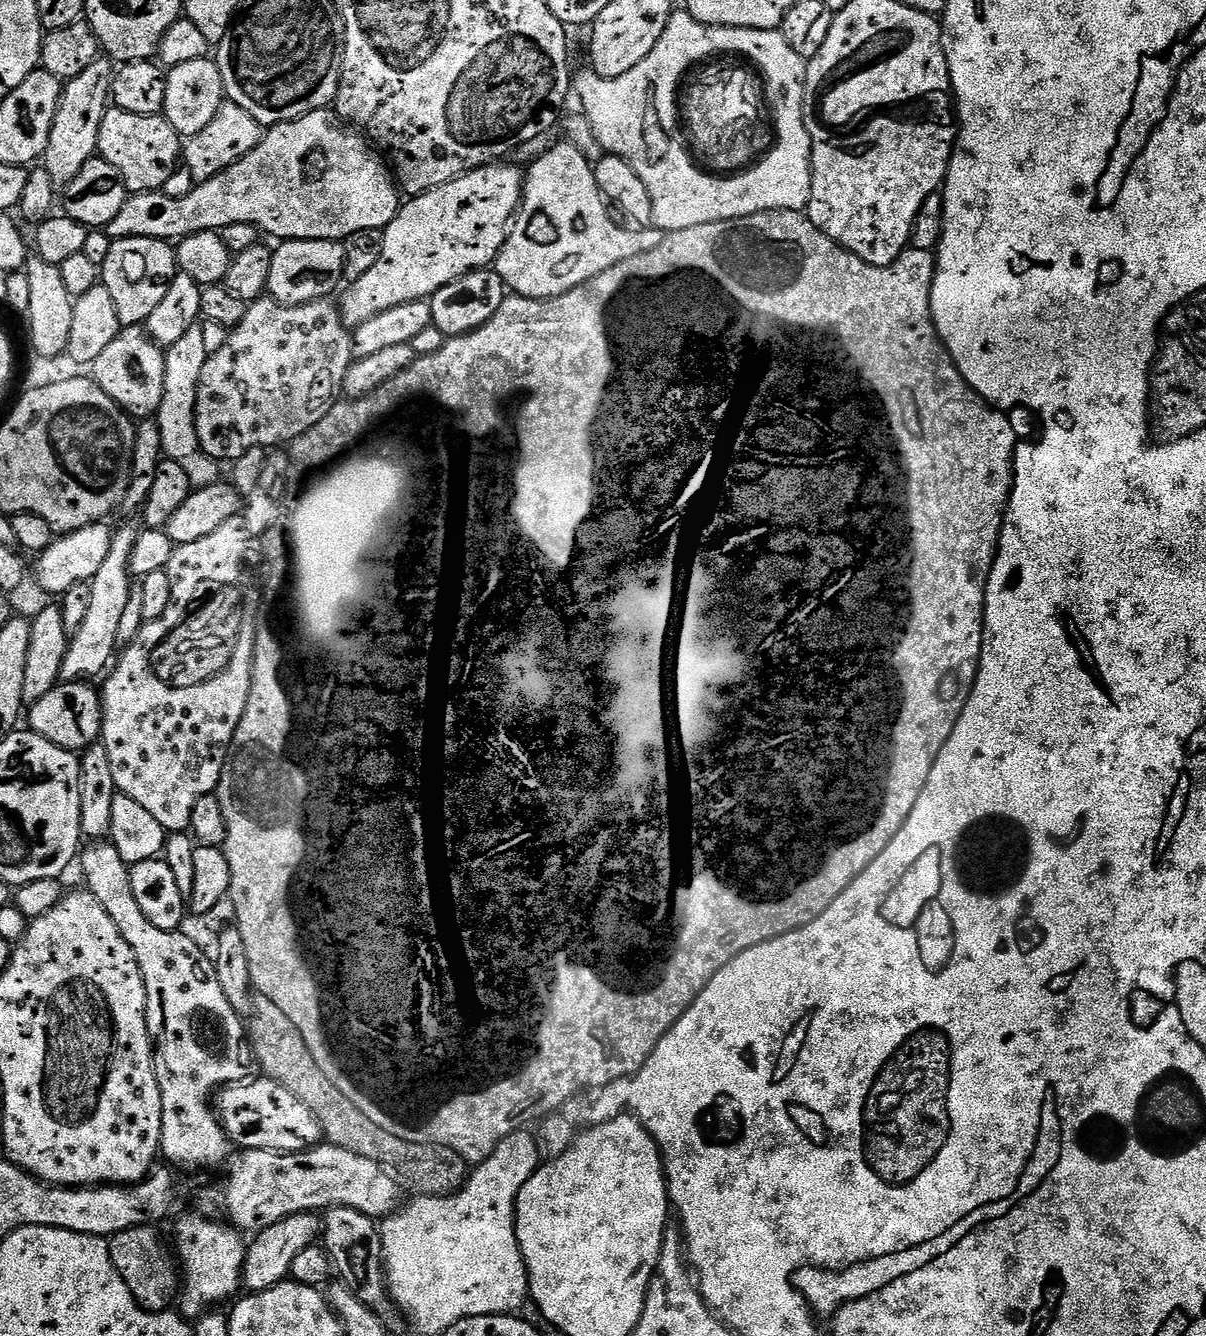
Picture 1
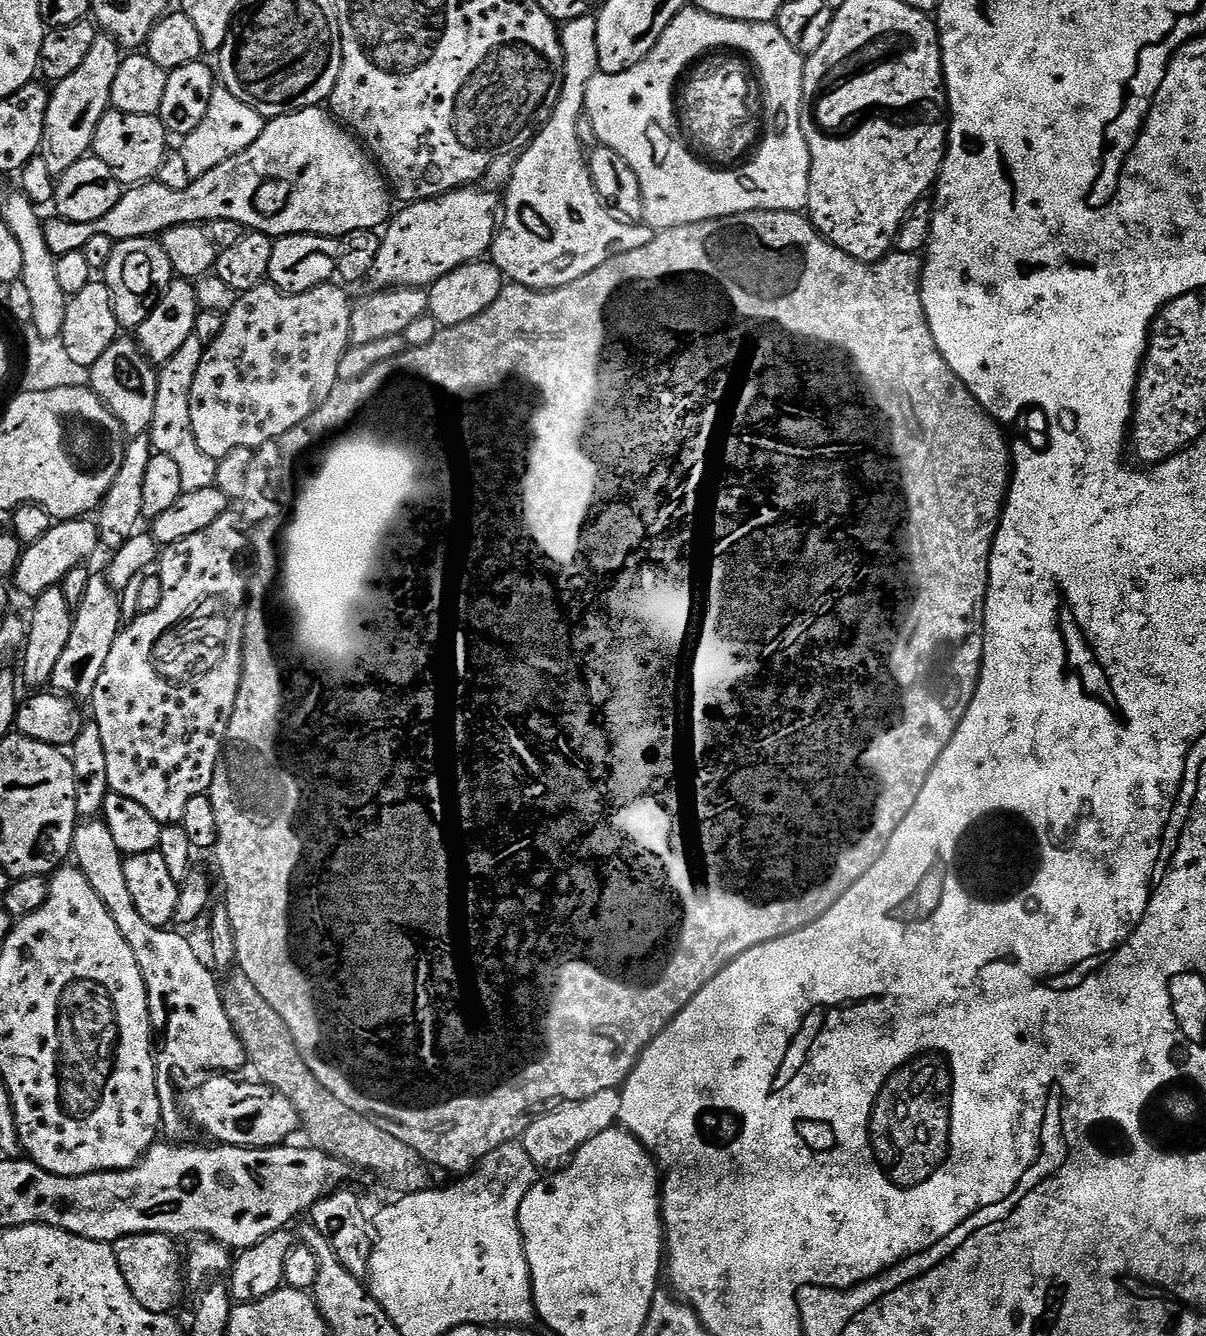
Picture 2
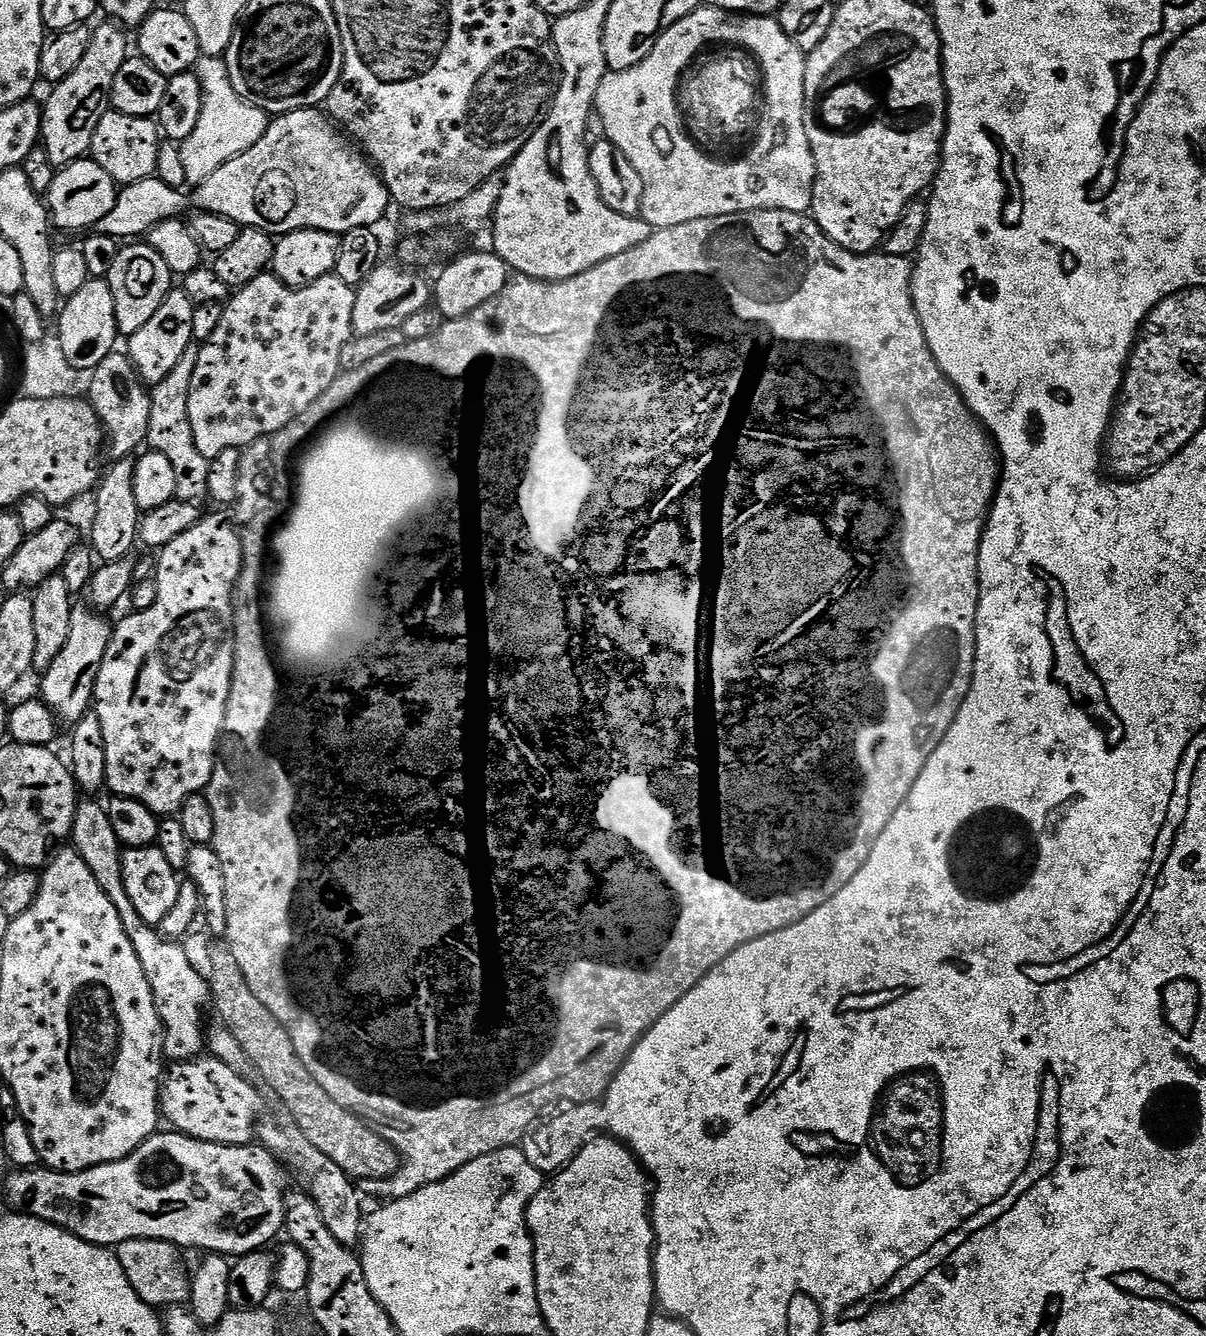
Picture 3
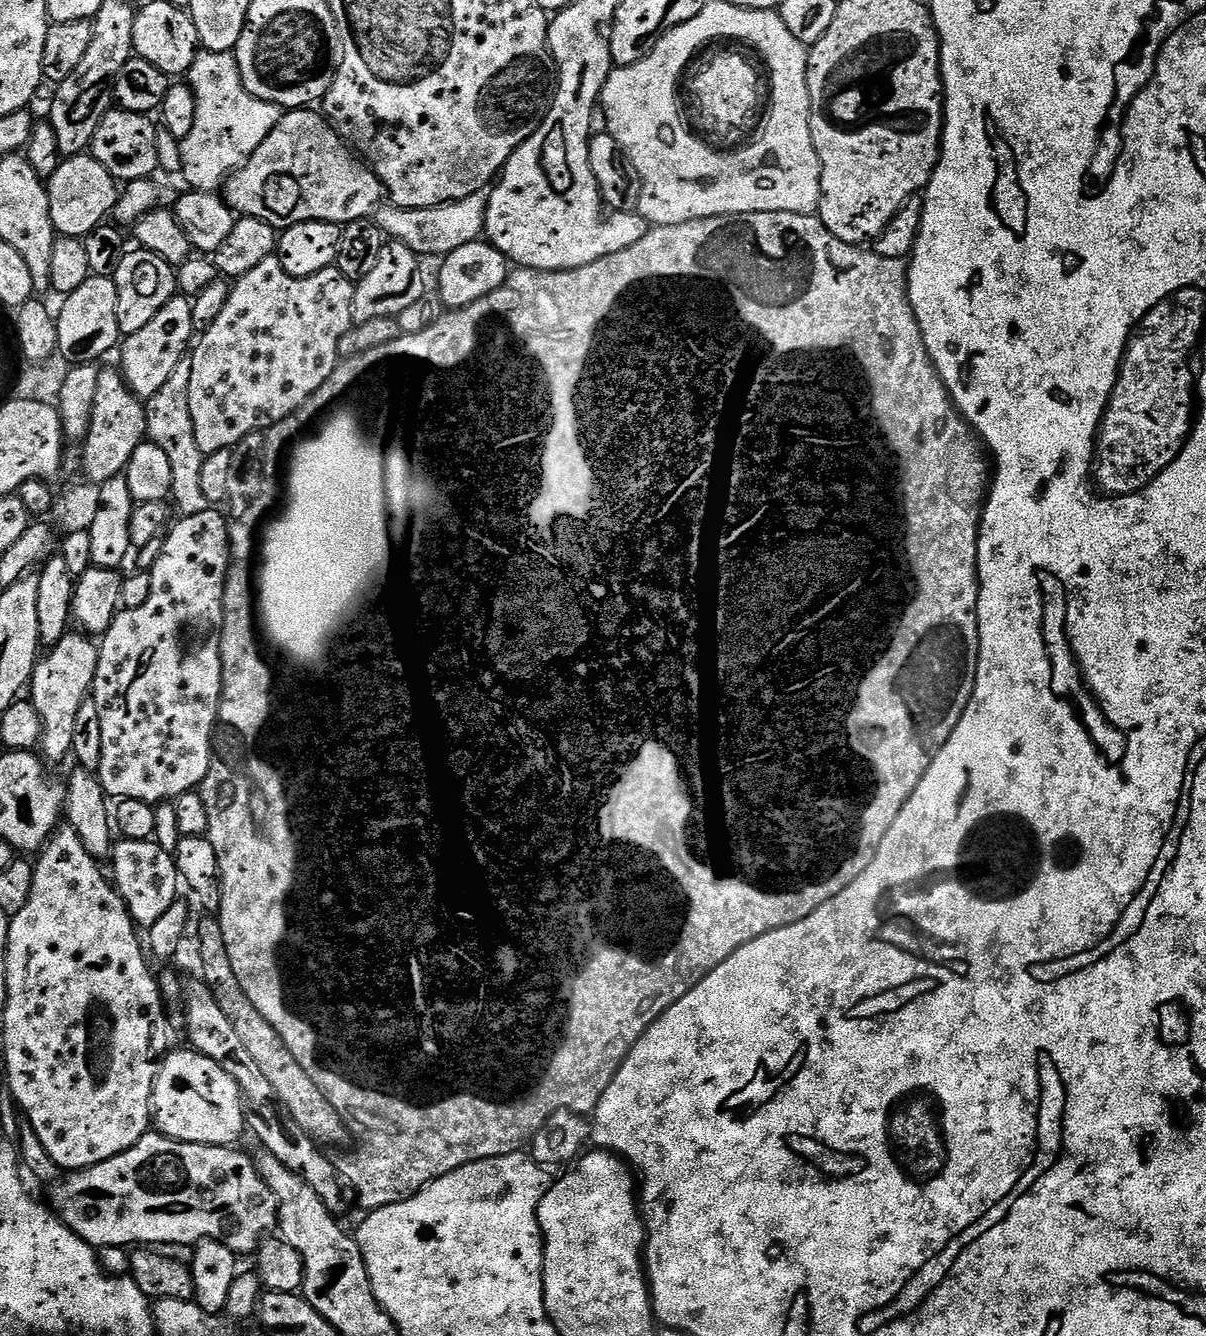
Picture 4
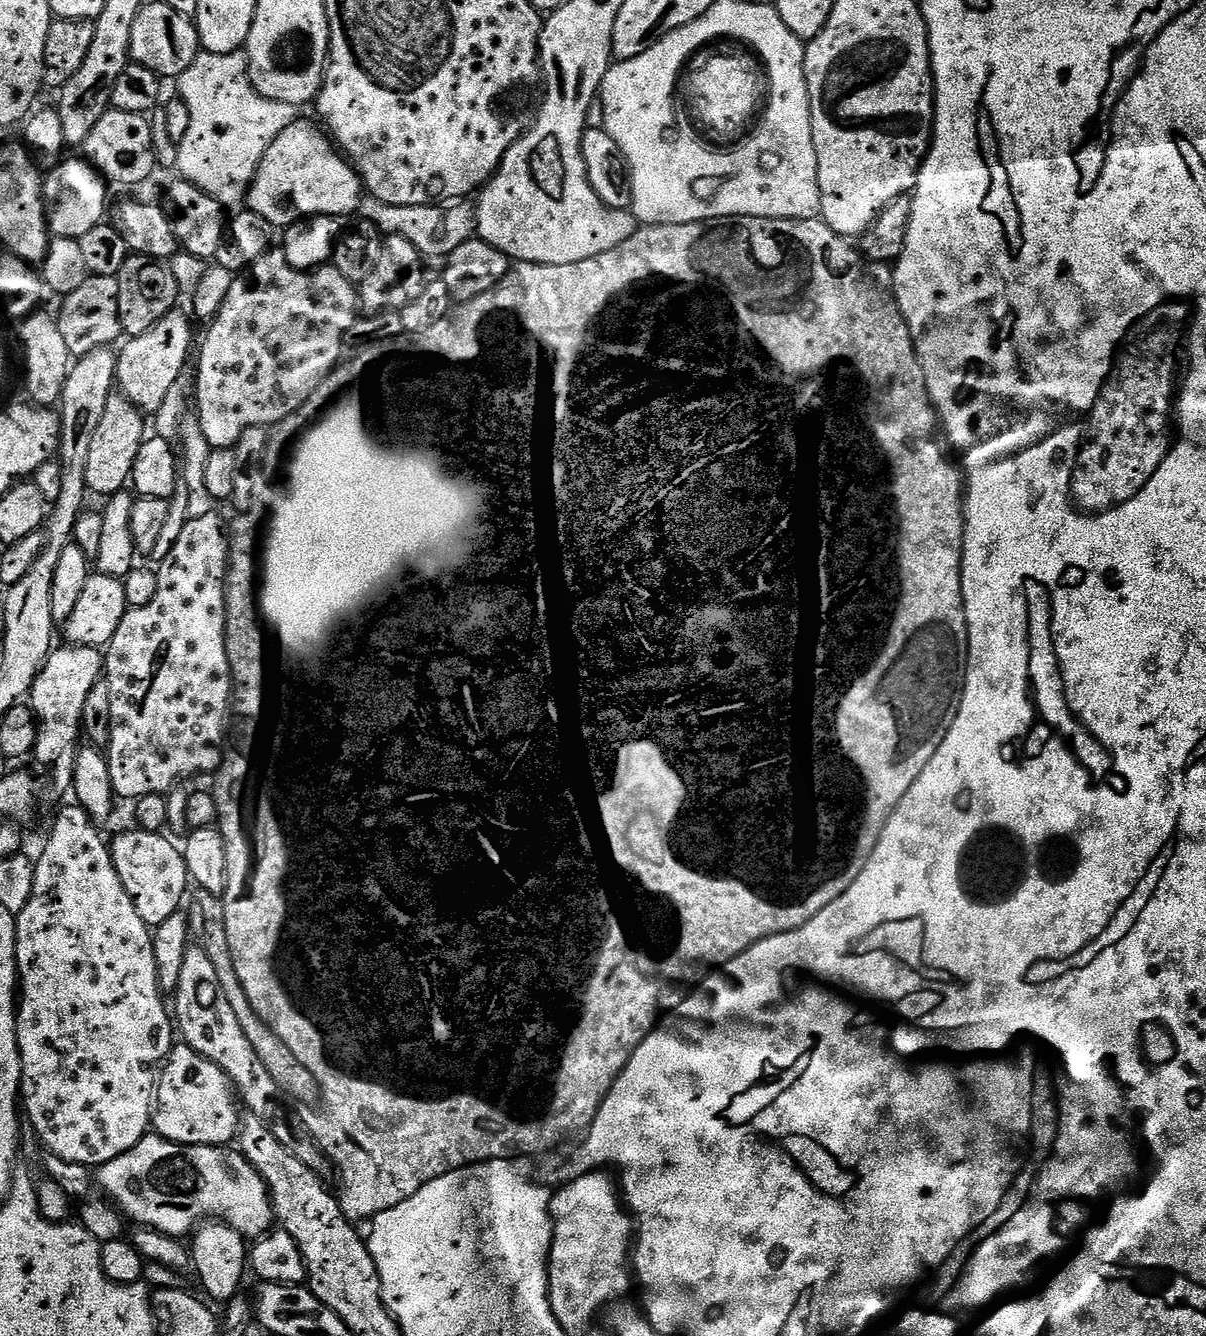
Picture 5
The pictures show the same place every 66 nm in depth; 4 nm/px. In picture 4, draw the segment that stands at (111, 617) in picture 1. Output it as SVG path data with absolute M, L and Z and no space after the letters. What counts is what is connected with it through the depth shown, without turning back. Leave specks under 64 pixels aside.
M69 634L50 649L33 670L30 683L30 703L40 715L42 748L48 751L47 759L56 760L60 755L71 753L74 738L75 718L82 702L90 695L96 677L100 653L95 643L91 644L84 634Z

